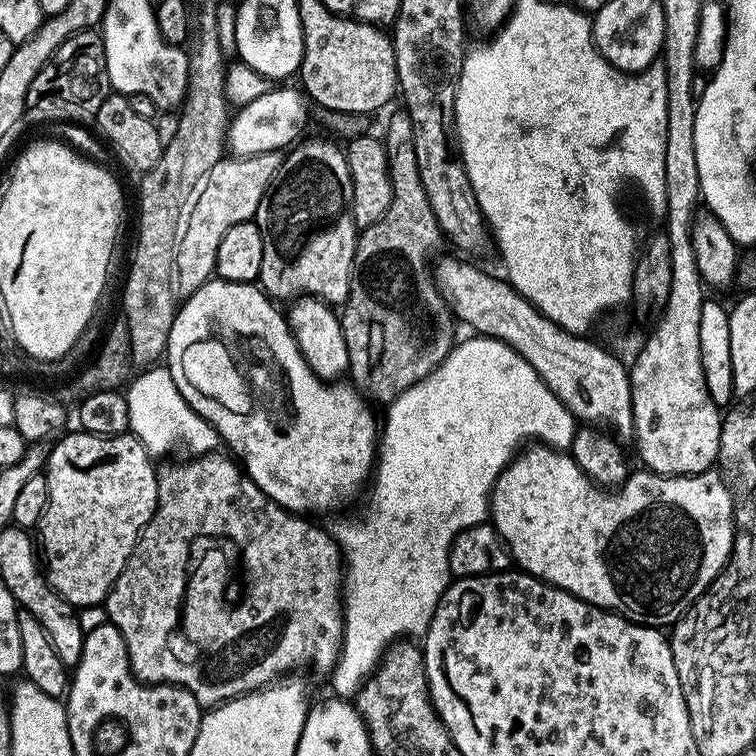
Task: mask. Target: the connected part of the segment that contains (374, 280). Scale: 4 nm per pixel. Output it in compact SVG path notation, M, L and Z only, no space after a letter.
M407 110L399 111L389 118L388 125L382 131L392 187L390 208L386 214L382 214L382 218L378 218L378 222L374 222L374 226L363 229L356 237L348 299L339 313L342 334L346 338L351 383L369 401L377 405L380 403L381 406L391 404L406 390L410 390L410 386L422 382L422 378L432 373L452 353L454 347L452 310L438 290L436 277L430 267L432 251L442 241L442 233L434 218L434 210L430 210L430 198L426 198L426 190L422 190L422 178L418 175L412 119Z

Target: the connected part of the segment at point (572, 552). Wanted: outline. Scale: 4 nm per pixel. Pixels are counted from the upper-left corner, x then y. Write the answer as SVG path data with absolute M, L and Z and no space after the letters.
M539 442L533 443L513 456L512 461L504 467L495 486L492 487L490 523L503 538L504 545L512 553L513 561L529 576L536 576L539 580L544 580L547 584L553 584L555 588L562 589L563 592L569 592L594 606L606 609L607 612L619 612L627 620L633 620L635 624L647 624L650 628L663 629L665 626L675 624L684 615L686 609L711 586L714 578L728 563L728 555L732 552L732 533L734 531L732 492L723 475L716 470L699 472L697 476L660 476L657 472L639 471L633 471L628 475L620 487L609 490L592 481L567 451L549 448L547 444Z

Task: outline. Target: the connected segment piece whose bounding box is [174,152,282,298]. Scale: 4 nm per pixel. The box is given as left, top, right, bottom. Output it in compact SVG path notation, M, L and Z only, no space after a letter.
M267 152L266 154L254 154L253 156L225 155L223 160L214 162L214 166L206 173L206 178L198 182L186 201L186 207L182 209L182 243L178 246L178 258L174 273L174 287L181 297L193 296L207 280L216 276L216 259L218 258L218 246L222 246L222 238L236 224L249 223L255 217L258 206L262 202L264 192L272 184L274 174L280 168L282 159L280 152Z

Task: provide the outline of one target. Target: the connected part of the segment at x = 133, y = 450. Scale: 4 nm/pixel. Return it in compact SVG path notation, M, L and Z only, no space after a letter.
M83 430L75 431L61 435L48 453L46 475L50 498L39 522L38 533L42 545L42 568L48 583L67 604L79 610L103 605L118 574L122 574L136 543L140 541L140 533L156 509L158 468L142 441L131 434L95 436Z

